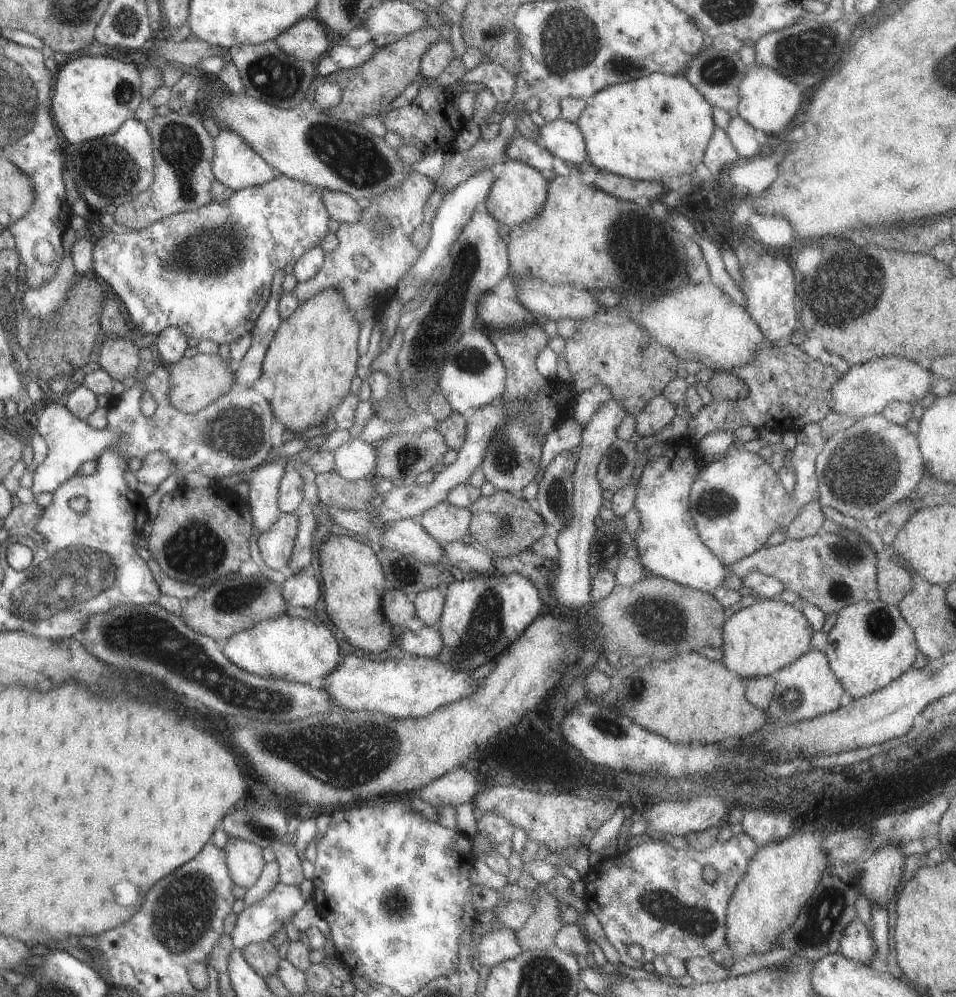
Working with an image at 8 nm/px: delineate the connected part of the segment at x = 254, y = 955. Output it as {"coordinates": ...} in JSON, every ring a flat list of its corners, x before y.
{"coordinates":[[269,940,249,944,241,951,246,962,262,978,274,975,282,960,278,952,278,946]]}

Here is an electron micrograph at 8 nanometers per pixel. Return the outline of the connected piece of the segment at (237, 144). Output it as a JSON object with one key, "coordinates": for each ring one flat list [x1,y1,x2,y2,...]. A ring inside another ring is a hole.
{"coordinates":[[218,123,220,131,213,138,212,172,216,181,233,191,270,182,276,172,244,142,240,135]]}

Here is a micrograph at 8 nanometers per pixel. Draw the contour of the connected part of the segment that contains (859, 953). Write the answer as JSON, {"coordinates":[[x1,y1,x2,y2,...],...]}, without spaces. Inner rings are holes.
{"coordinates":[[859,918,854,919,844,929,839,948,846,958,854,959,865,965,873,962,877,951,870,928]]}

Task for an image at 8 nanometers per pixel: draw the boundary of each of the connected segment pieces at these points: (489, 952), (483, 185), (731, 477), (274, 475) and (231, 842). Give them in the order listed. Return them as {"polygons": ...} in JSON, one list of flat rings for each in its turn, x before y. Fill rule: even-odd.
{"polygons":[[[498,928,484,934,476,949,475,966,493,967,502,961,514,958,523,951,517,941,515,931]],[[483,167,477,173,474,173,470,178,467,178,462,184,456,185,454,190,446,193,443,200,438,203,437,214,434,221,431,223,431,237,424,250,421,250,417,261,404,273,404,276,398,281,395,286,392,297,403,298,405,301,414,299,414,296,420,288,420,285,427,279,430,280,434,270,438,266,443,266,446,258,449,255,451,246,456,242,462,229,470,220,476,204,485,202,488,196,490,187,496,179,492,175,491,167]],[[798,443,795,446,790,464,795,471,796,483,794,492,791,493,784,489,778,473,772,469,768,461,760,457,759,453,738,449,734,444,729,446,728,454,723,459,710,459,708,466,698,473,689,494,690,514,702,542,718,557,720,562,723,562,725,567,742,560,764,546,772,532,785,529,800,514,805,504,816,500,819,502,819,482,815,473,815,461,822,449,822,446,805,443]],[[278,459,247,475,250,479,248,501,253,531,259,536,283,515,277,505,277,492,280,477,286,470,284,459]],[[229,836,224,850,233,883,249,889,258,880,266,863,262,856,263,848,253,842]]]}

